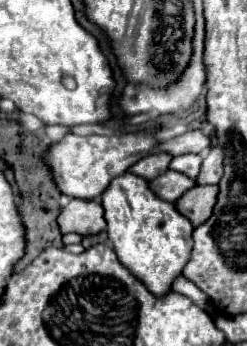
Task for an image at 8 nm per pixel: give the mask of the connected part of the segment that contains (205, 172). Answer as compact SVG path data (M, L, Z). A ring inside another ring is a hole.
M214 146L202 162L198 184L218 184L222 178L222 170L224 170L222 162L224 162L224 150L220 146Z

